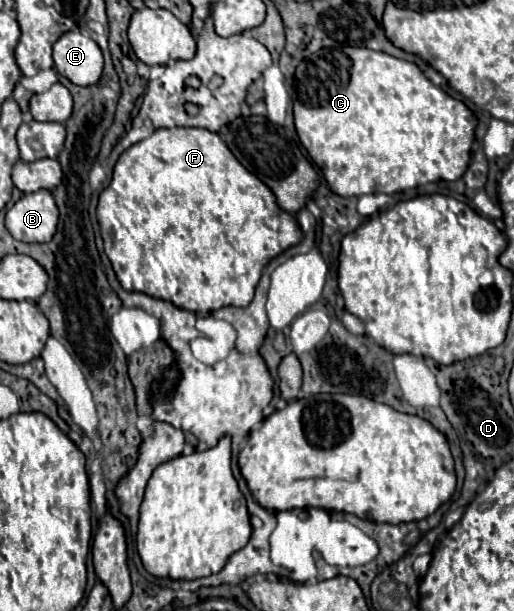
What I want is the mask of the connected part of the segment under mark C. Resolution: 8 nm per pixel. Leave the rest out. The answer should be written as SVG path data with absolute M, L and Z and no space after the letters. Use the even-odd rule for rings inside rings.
M336 47L336 49L320 49L318 53L310 55L308 59L304 59L298 67L296 67L296 75L294 75L294 87L296 87L296 101L294 101L294 123L296 123L296 131L300 137L300 143L306 147L310 159L314 161L314 165L322 171L322 175L326 177L330 189L342 197L360 197L366 193L396 193L396 191L406 191L424 183L432 183L432 181L456 181L464 175L468 159L470 159L470 147L474 141L474 129L476 129L476 117L474 113L458 99L450 97L444 89L436 87L430 79L426 79L426 75L418 69L416 63L404 61L404 59L396 59L388 53L380 53L380 51L372 51L366 47Z

